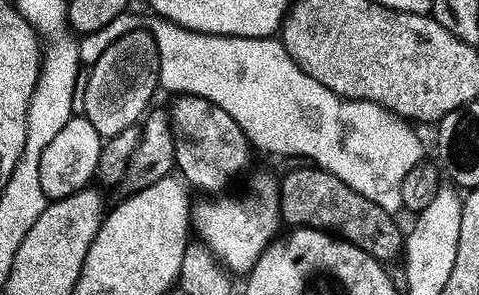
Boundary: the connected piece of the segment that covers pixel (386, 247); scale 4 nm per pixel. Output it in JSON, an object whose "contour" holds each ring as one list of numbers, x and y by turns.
{"contour":[[317,166,305,167,290,171,279,181,280,216,285,225,335,234,385,264,399,259,404,250,404,234,394,222,393,215,367,200,361,193,354,192,328,170,321,170]]}

